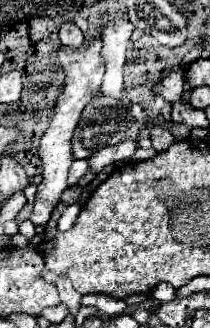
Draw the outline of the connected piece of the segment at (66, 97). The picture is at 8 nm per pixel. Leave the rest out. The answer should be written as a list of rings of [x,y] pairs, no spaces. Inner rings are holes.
[[[100,34],[94,36],[94,40],[90,42],[90,46],[86,48],[60,48],[58,50],[58,62],[66,74],[64,78],[64,86],[62,86],[62,92],[56,100],[56,106],[54,106],[54,116],[48,124],[48,130],[44,132],[42,140],[40,140],[40,160],[42,160],[42,182],[38,184],[38,192],[36,192],[36,202],[34,202],[34,210],[32,210],[32,216],[30,220],[36,224],[36,226],[44,226],[52,214],[52,208],[60,202],[60,194],[68,188],[66,184],[66,178],[68,178],[68,170],[70,170],[70,164],[74,162],[72,158],[72,134],[74,134],[74,128],[80,120],[80,114],[84,110],[84,106],[92,100],[92,96],[98,94],[100,90],[100,84],[102,84],[102,76],[104,76],[104,60],[100,56],[100,50],[102,50],[102,40],[100,40]]]

